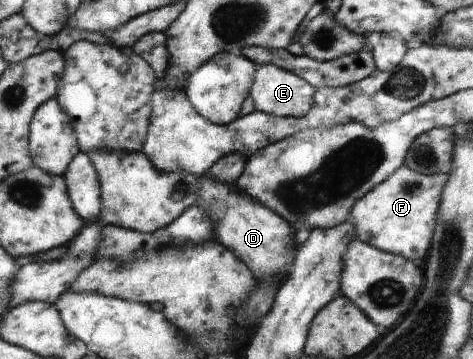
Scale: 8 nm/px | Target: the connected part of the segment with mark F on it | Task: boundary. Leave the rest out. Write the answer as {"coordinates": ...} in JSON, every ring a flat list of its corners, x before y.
{"coordinates":[[402,165,388,180,356,200,348,220,356,228,356,237,370,246,412,261,425,260,435,236,435,224,442,204,448,172,425,175]]}

